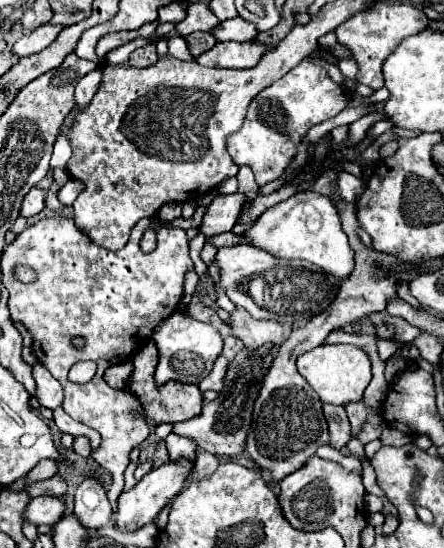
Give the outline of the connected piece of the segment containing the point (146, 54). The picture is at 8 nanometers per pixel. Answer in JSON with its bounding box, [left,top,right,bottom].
[128,45,158,67]

